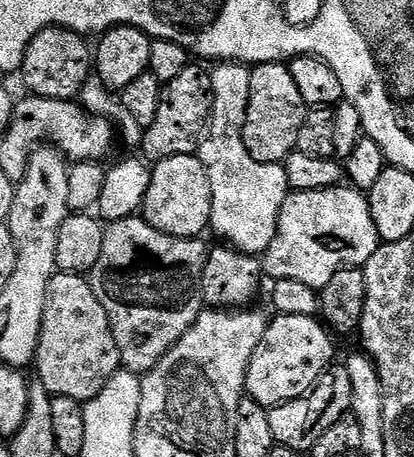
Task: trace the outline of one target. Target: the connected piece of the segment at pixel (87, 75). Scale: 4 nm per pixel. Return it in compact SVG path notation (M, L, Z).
M43 29L24 49L24 85L33 97L71 102L79 98L94 73L94 53L81 34L72 29Z

